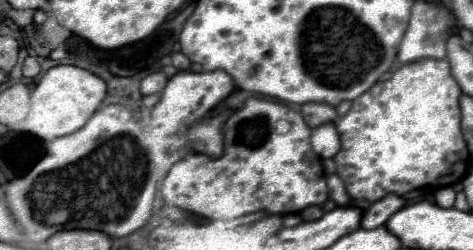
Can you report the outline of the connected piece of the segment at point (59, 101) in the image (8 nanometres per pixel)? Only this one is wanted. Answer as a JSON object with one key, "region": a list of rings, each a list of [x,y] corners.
{"region":[[[73,65],[51,67],[31,93],[31,109],[21,125],[23,133],[35,135],[41,141],[53,141],[57,137],[75,133],[99,109],[105,95],[107,95],[107,85],[97,75]]]}

